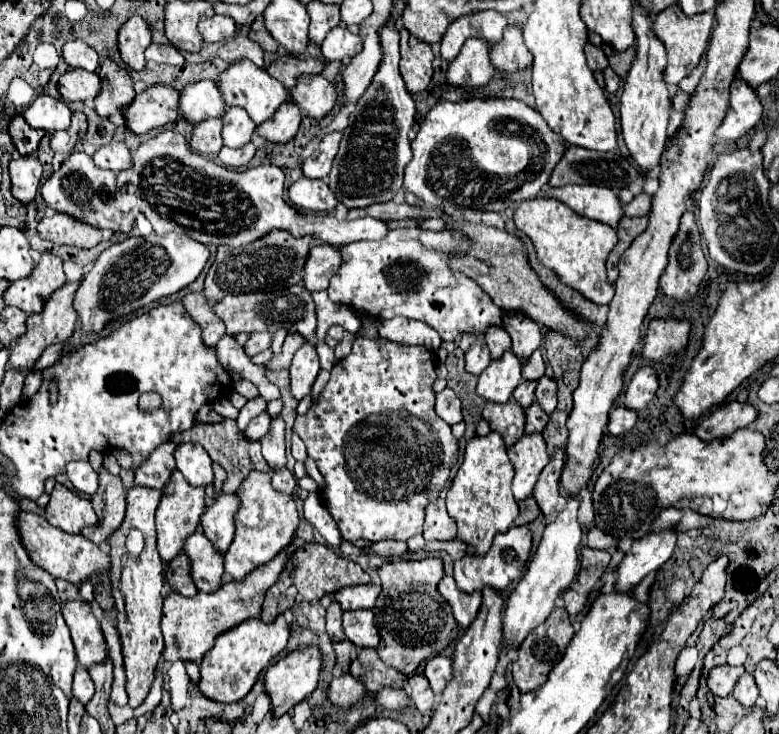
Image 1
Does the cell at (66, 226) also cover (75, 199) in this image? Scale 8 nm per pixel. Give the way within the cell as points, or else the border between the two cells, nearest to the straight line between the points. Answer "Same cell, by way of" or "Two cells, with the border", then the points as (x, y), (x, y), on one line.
Two cells, with the border (51, 212), (65, 212), (66, 215), (74, 216), (74, 219), (77, 219), (82, 223), (90, 224), (90, 227), (100, 228), (103, 231)

